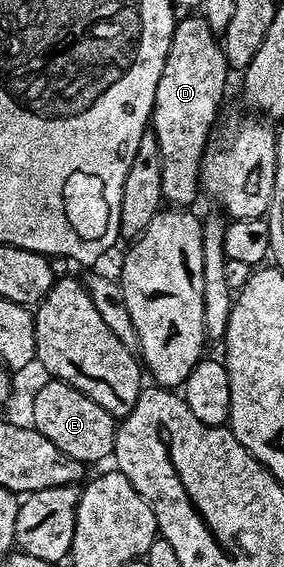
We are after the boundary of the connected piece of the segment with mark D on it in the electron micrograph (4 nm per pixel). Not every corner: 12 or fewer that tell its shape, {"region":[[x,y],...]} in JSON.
{"region":[[202,17],[180,18],[149,124],[163,198],[190,208],[227,59]]}

